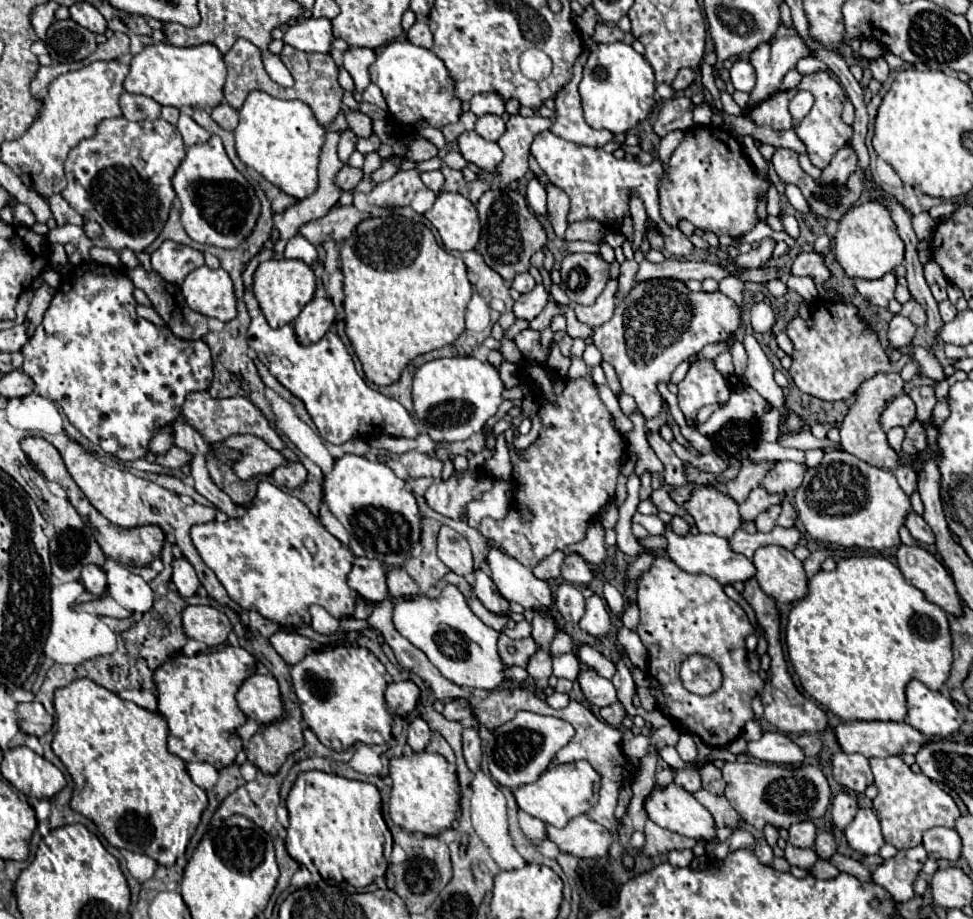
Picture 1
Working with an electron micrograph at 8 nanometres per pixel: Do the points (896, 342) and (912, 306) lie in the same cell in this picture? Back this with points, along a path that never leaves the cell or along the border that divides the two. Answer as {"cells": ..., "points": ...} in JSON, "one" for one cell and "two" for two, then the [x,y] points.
{"cells":"two","points":[[898,314],[902,317],[905,317],[906,319],[909,319],[909,322],[912,322],[913,326],[916,326],[917,328]]}

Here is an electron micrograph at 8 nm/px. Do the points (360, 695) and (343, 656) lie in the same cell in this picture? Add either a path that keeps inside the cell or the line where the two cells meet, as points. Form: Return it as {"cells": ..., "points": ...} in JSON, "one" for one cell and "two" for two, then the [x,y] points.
{"cells":"one","points":[[351,677]]}

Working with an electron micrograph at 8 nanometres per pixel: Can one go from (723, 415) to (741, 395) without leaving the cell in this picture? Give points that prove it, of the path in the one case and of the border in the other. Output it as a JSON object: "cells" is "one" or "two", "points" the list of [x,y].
{"cells":"one","points":[[734,406]]}

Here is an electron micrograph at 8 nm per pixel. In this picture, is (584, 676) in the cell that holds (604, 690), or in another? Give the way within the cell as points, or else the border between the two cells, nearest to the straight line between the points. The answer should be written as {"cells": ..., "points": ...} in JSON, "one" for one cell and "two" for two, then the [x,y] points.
{"cells":"one","points":[[594,687]]}

